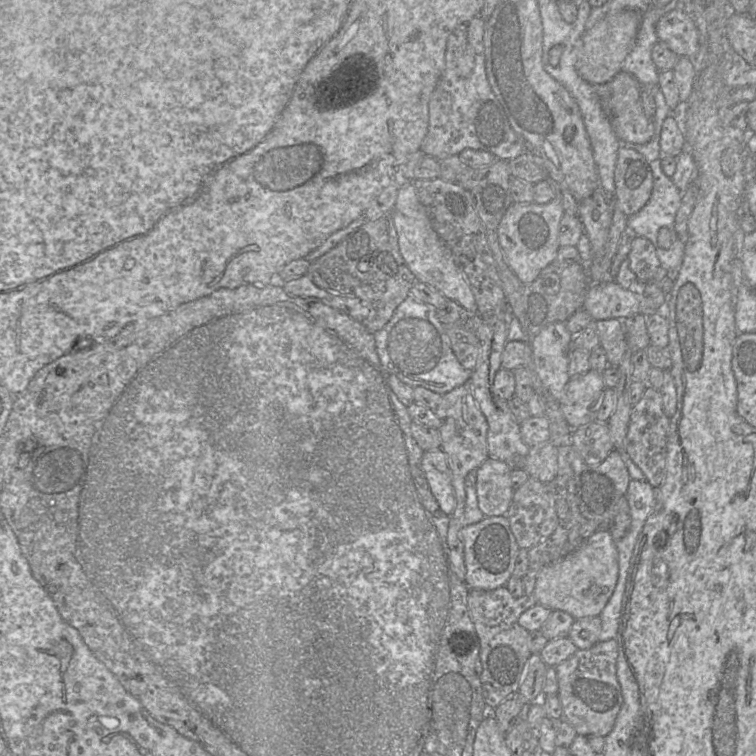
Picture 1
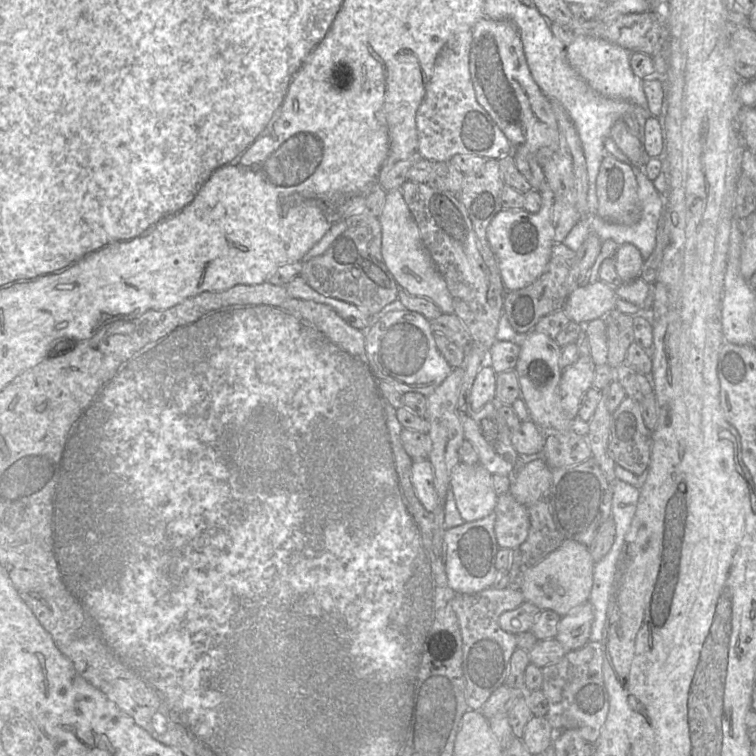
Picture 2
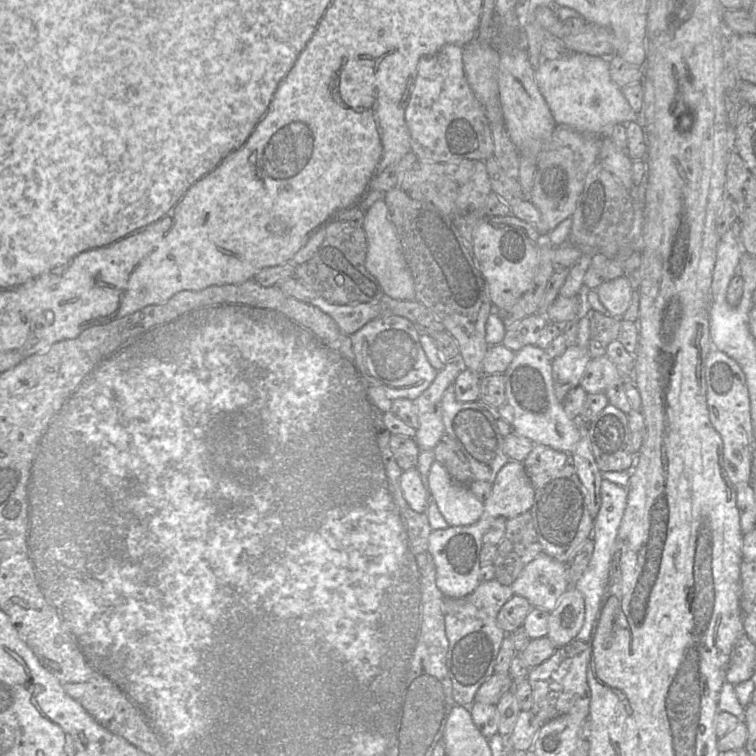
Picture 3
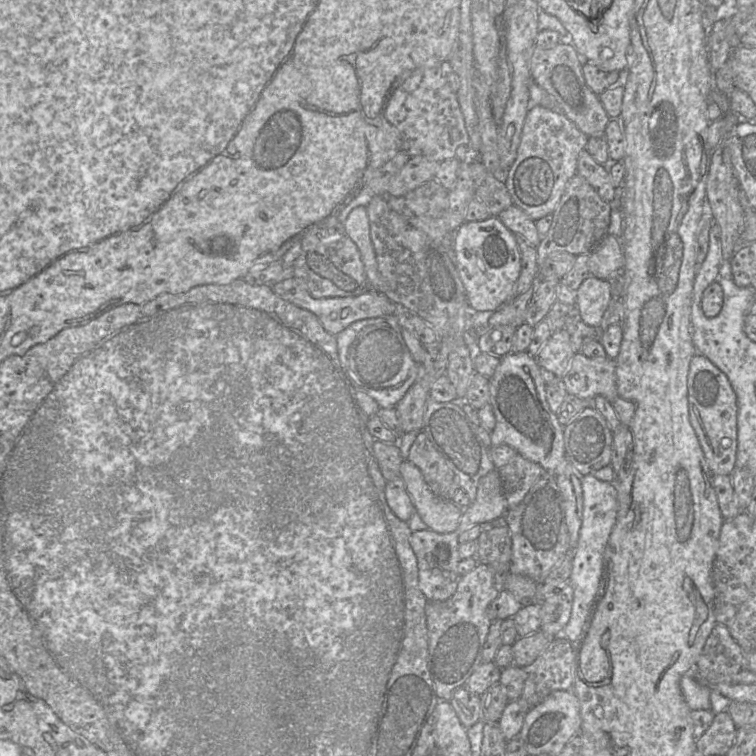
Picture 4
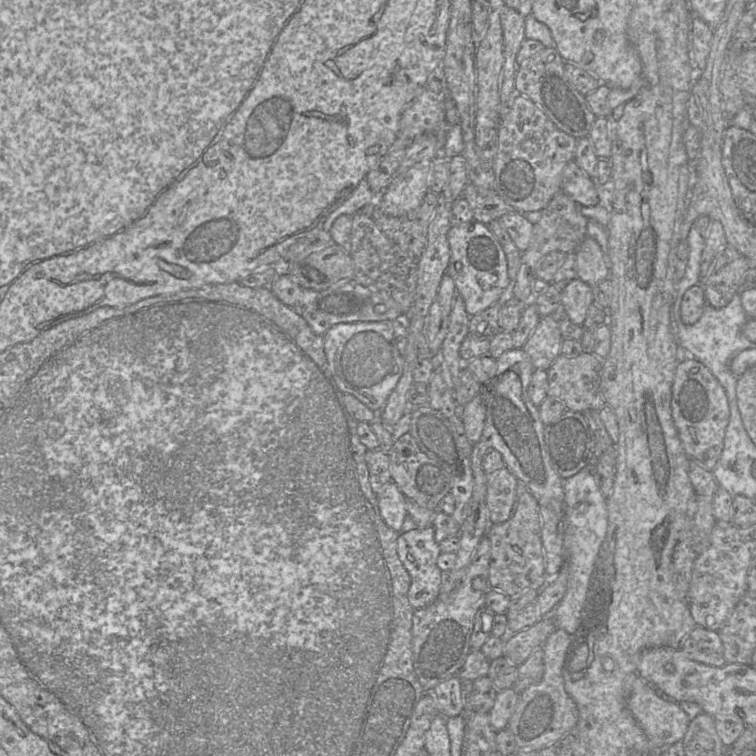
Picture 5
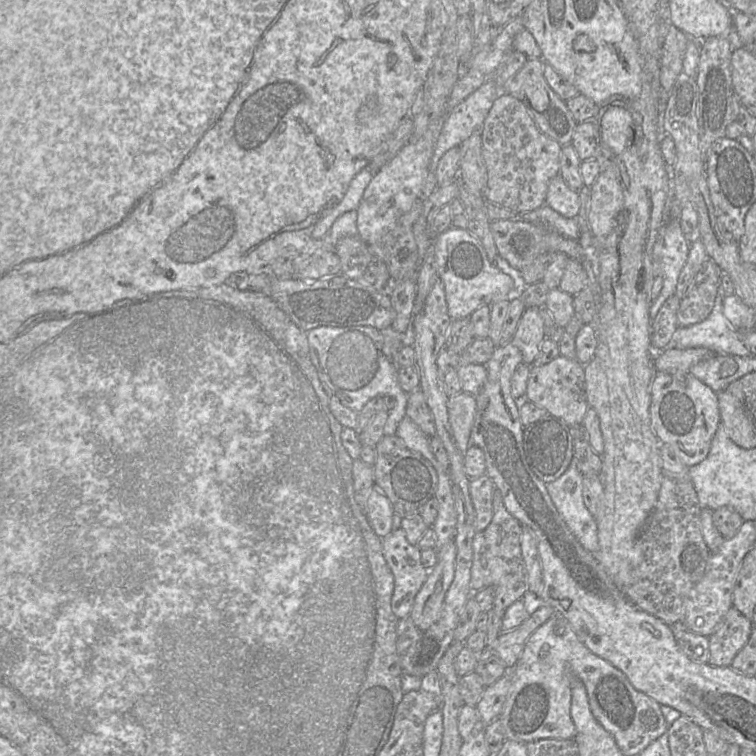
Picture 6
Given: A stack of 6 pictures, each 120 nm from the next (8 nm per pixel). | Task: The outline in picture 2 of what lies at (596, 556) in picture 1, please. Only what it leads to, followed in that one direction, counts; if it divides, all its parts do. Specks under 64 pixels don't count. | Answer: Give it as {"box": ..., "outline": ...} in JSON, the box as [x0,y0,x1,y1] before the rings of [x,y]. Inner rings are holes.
{"box":[520,540,595,616],"outline":[[[565,540],[556,550],[525,573],[520,592],[526,601],[540,610],[551,610],[564,616],[573,608],[589,602],[595,564],[588,545]]]}

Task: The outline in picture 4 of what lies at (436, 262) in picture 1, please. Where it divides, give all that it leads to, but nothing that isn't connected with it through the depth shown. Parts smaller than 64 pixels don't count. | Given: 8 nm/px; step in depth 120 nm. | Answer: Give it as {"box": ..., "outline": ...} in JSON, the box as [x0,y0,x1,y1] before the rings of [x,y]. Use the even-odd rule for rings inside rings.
{"box":[344,207,382,290],"outline":[[[357,207],[348,215],[344,223],[345,234],[357,245],[370,288],[382,290],[382,280],[378,274],[376,255],[370,236],[370,221],[366,207]]]}

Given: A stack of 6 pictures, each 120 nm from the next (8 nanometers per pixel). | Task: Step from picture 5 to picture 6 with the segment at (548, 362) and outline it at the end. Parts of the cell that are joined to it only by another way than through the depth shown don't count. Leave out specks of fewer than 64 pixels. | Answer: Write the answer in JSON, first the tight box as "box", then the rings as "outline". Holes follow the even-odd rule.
{"box":[510,308,544,366],"outline":[[[525,308],[510,343],[518,348],[525,365],[532,366],[544,340],[544,322],[538,309]]]}

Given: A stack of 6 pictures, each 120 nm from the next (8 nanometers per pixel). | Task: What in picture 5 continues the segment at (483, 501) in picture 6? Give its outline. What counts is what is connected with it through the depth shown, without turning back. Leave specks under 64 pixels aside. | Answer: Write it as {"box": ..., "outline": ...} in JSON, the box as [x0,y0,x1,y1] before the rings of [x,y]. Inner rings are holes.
{"box":[485,466,518,525],"outline":[[[504,466],[486,473],[485,503],[492,525],[505,522],[511,515],[517,498],[518,480]]]}

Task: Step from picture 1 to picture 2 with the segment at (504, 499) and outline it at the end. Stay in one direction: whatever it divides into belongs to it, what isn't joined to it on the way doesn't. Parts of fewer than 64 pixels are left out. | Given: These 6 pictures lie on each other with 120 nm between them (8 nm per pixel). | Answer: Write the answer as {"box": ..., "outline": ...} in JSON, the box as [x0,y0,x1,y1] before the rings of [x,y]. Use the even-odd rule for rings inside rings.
{"box":[449,463,498,522],"outline":[[[459,463],[452,470],[449,489],[465,522],[480,520],[494,511],[498,494],[494,490],[492,476],[479,463]]]}

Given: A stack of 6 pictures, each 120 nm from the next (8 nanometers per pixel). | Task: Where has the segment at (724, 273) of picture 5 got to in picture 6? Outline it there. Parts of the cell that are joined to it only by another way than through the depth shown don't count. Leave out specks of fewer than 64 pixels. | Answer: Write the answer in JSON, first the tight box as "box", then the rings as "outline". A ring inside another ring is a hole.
{"box":[677,259,723,328],"outline":[[[708,259],[681,298],[677,312],[680,328],[705,320],[712,312],[723,271],[714,260]]]}

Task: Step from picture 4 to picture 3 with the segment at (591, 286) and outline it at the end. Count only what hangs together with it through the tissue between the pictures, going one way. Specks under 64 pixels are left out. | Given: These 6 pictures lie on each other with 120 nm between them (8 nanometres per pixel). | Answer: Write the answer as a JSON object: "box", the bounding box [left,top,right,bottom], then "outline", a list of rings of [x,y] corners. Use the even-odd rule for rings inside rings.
{"box":[588,276,634,318],"outline":[[[625,276],[605,281],[588,292],[590,308],[612,317],[622,318],[630,307],[634,292],[630,280]]]}

